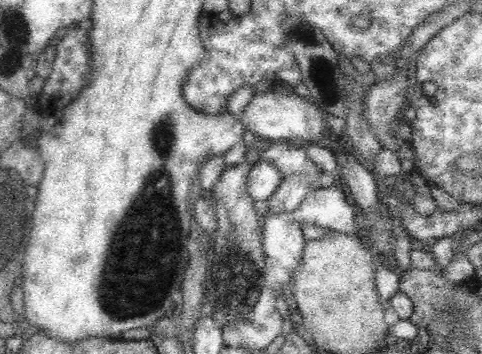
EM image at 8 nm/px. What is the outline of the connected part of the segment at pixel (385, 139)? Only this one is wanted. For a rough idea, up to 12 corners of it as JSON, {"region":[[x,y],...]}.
{"region":[[400,67],[364,94],[365,116],[381,146],[400,142],[388,134],[405,109],[414,79]]}

